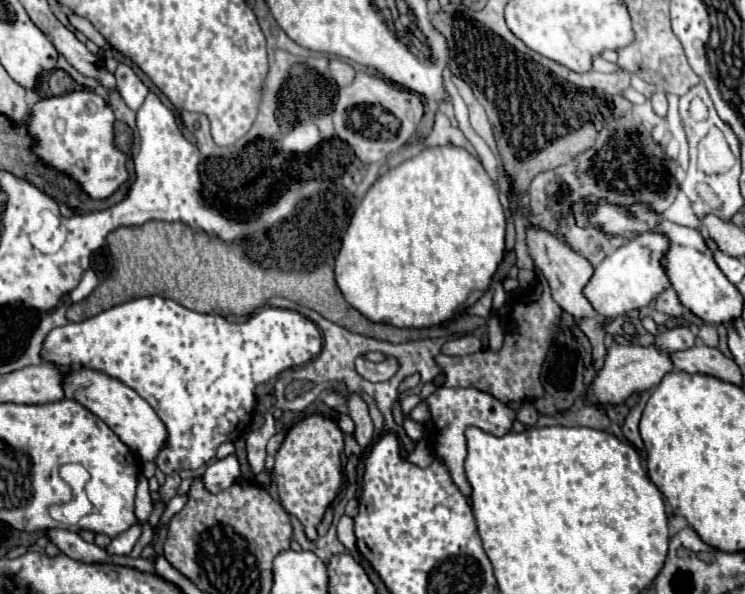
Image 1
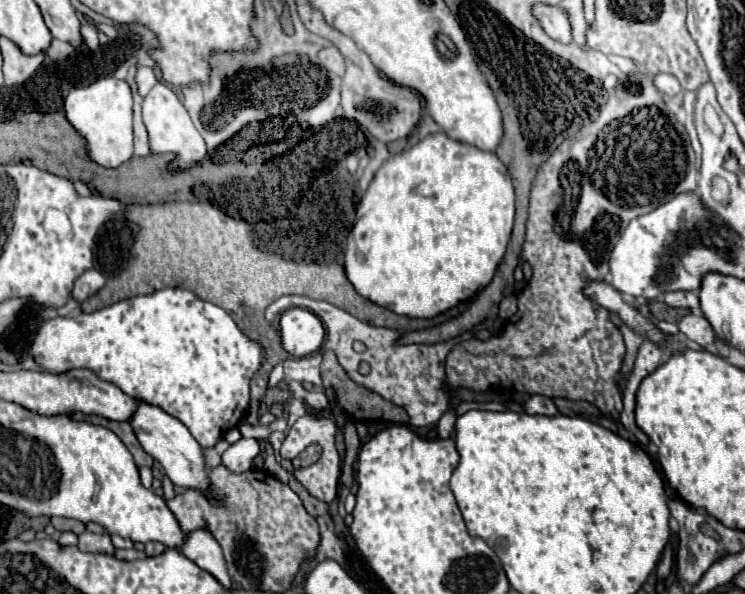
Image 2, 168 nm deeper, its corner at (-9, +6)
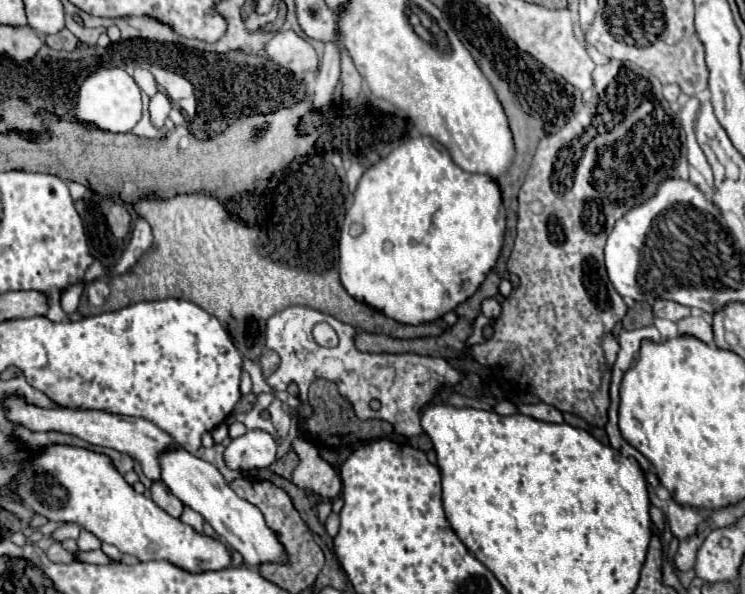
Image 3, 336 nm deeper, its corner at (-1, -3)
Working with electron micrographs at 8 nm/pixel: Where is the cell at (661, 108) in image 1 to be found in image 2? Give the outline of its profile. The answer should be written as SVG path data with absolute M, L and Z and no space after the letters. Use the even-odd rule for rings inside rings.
M665 73L655 75L655 85L657 85L659 91L663 91L665 95L677 95L677 93L681 91L679 81L677 81L673 75L665 75Z

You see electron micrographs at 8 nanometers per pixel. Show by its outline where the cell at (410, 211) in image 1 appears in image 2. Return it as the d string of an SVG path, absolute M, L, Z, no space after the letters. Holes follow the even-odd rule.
M431 133L425 139L421 139L419 143L415 143L413 147L389 157L375 173L369 189L365 191L365 195L361 197L357 207L359 207L357 221L351 229L351 237L347 237L347 247L345 247L345 273L347 273L349 281L353 283L357 293L361 293L365 299L369 299L381 307L387 307L397 315L429 319L429 317L435 317L435 315L439 315L439 313L443 313L443 311L447 311L463 301L473 299L493 279L493 273L505 255L505 247L509 243L509 235L513 229L515 195L513 195L513 185L511 185L511 177L507 173L507 167L499 161L499 157L495 153L479 151L477 147L453 141L445 133Z

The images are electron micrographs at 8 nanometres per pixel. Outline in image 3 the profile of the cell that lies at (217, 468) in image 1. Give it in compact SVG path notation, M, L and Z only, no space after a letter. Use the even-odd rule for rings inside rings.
M253 430L231 440L223 458L231 470L259 470L267 468L275 460L275 450L277 444L271 434Z

